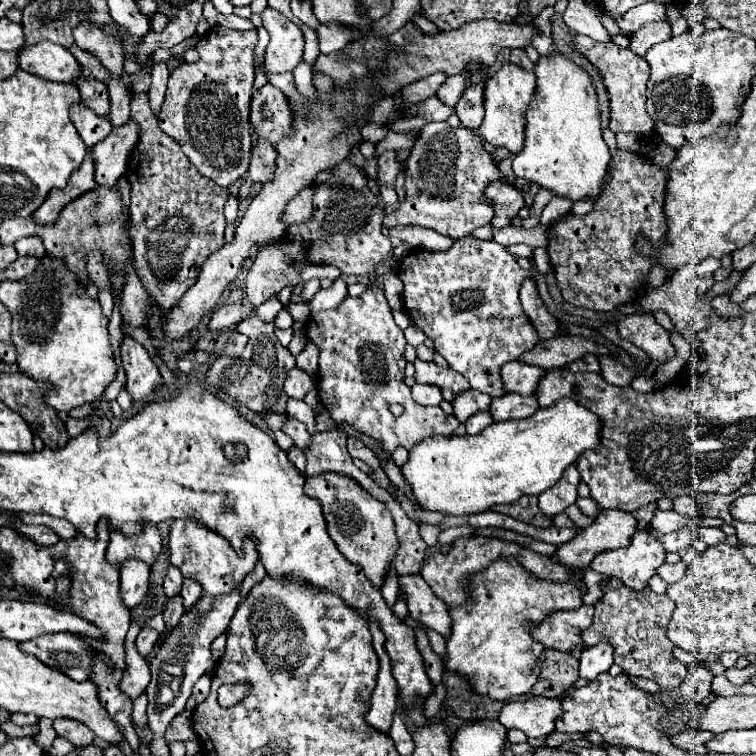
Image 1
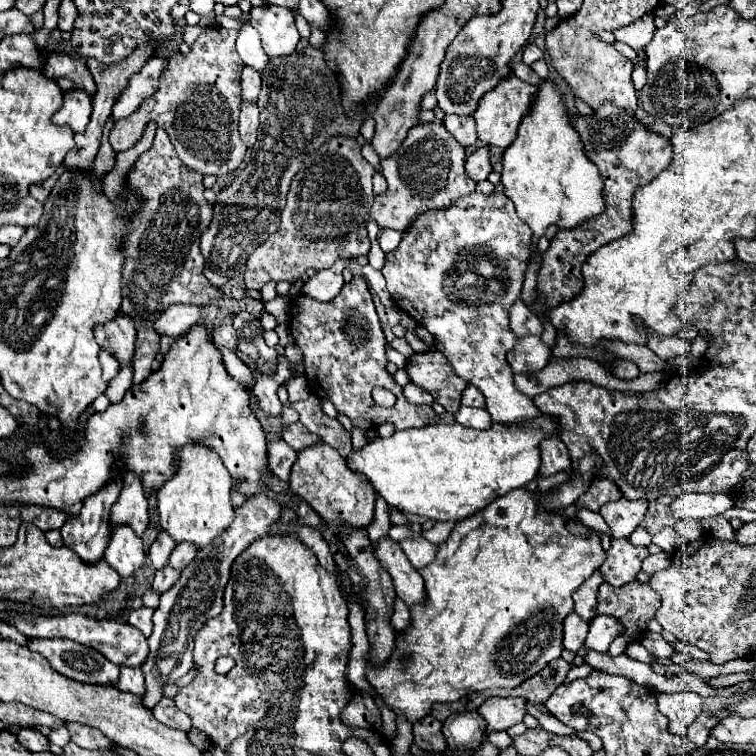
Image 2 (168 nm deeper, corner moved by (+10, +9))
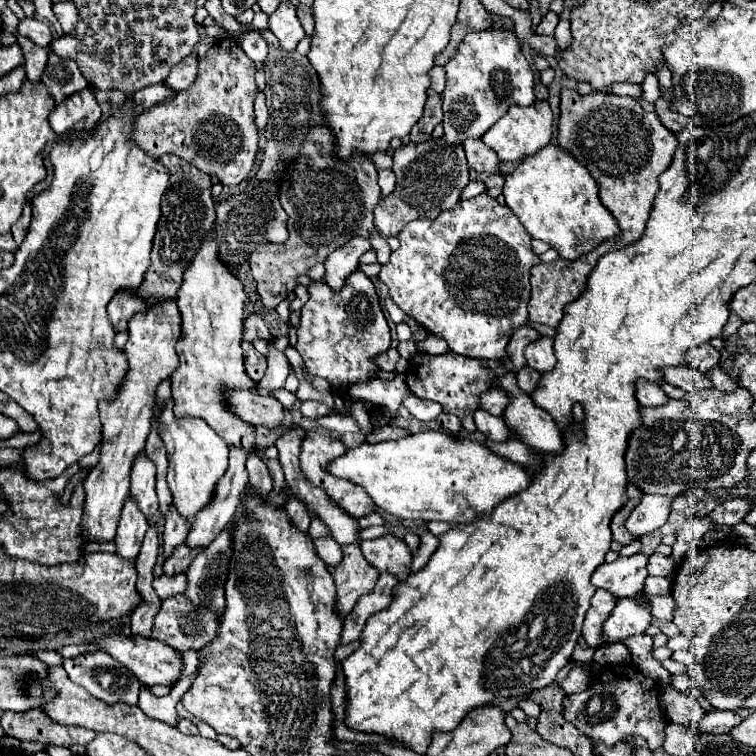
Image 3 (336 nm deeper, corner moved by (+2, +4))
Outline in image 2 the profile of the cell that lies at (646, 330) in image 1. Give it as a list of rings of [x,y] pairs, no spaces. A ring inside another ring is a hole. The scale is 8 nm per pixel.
[[[649,333],[649,349],[657,353],[661,359],[673,359],[673,357],[685,357],[691,353],[691,341],[679,335],[673,337],[659,337],[655,333]]]

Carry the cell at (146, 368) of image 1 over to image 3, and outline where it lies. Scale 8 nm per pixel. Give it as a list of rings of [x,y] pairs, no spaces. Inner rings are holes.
[[[119,292],[119,294],[109,302],[107,310],[109,310],[109,320],[113,322],[113,328],[115,328],[117,332],[121,332],[121,330],[127,330],[129,318],[133,318],[133,316],[139,314],[139,312],[145,312],[147,306],[145,306],[139,298],[129,296],[127,292]]]

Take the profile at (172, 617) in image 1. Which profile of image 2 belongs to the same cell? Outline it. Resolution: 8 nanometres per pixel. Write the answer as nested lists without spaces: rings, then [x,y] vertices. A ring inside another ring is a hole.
[[[165,565],[163,569],[157,569],[155,571],[155,579],[153,579],[153,591],[159,591],[159,593],[165,593],[179,577],[179,571],[173,569],[171,565]]]

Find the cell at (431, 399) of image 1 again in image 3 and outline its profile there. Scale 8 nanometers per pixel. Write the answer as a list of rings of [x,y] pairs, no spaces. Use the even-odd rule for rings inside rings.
[[[409,394],[409,396],[403,400],[403,406],[405,406],[417,420],[435,420],[435,418],[441,414],[441,406],[437,406],[437,402],[417,398],[415,394]]]

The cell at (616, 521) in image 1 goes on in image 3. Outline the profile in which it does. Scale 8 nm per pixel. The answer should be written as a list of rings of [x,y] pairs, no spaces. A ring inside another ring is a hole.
[[[647,494],[641,498],[641,504],[631,512],[629,520],[625,522],[627,530],[641,538],[657,528],[661,528],[667,522],[667,516],[671,512],[673,496],[661,496],[661,494]]]

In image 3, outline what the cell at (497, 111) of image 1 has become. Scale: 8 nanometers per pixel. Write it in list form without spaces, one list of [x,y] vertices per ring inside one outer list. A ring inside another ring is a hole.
[[[535,100],[533,106],[511,106],[505,116],[501,116],[481,138],[495,154],[499,160],[507,162],[519,162],[529,154],[535,154],[539,148],[549,144],[551,140],[551,124],[553,124],[553,114],[549,108],[547,100]]]

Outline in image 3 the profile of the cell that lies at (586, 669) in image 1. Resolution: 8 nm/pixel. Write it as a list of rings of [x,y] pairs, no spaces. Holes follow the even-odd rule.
[[[621,598],[617,600],[617,606],[603,624],[603,642],[615,644],[635,634],[641,634],[651,624],[651,620],[653,616],[647,606],[641,606],[631,598]]]

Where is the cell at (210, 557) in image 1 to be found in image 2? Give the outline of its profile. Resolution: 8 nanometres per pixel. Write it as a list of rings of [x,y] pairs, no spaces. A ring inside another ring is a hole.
[[[189,441],[187,445],[179,447],[175,453],[175,459],[177,461],[175,461],[173,477],[169,477],[159,489],[159,523],[177,543],[193,541],[197,547],[209,545],[209,541],[213,541],[213,537],[217,537],[217,533],[223,533],[233,523],[234,507],[231,505],[231,497],[229,497],[233,477],[225,469],[221,457],[199,441]]]

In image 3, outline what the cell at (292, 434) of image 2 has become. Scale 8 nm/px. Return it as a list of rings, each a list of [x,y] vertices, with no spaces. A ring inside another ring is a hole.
[[[231,390],[227,398],[233,414],[243,418],[245,422],[253,422],[255,426],[265,426],[269,430],[283,428],[285,412],[279,400],[253,394],[249,390]]]

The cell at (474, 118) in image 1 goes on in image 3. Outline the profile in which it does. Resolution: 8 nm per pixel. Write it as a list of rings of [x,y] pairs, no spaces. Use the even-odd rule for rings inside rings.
[[[467,138],[463,142],[463,148],[467,152],[467,162],[473,170],[477,172],[495,172],[499,158],[493,150],[489,150],[489,146],[485,146],[485,142],[481,138]]]

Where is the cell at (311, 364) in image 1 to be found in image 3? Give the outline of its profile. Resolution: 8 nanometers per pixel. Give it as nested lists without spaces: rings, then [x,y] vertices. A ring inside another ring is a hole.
[[[271,346],[269,354],[267,354],[267,362],[269,362],[269,368],[267,368],[267,372],[265,372],[265,376],[261,378],[259,384],[261,384],[263,390],[273,392],[273,390],[283,388],[283,384],[289,376],[289,360],[285,358],[283,352],[279,352]]]

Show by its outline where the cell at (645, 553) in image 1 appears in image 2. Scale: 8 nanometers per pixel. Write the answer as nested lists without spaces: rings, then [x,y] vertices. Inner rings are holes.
[[[613,539],[611,549],[605,553],[607,561],[599,567],[603,581],[613,587],[623,587],[641,571],[643,559],[649,555],[647,547],[635,547],[629,539]]]

